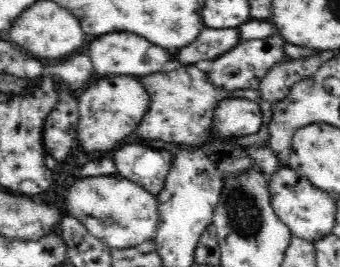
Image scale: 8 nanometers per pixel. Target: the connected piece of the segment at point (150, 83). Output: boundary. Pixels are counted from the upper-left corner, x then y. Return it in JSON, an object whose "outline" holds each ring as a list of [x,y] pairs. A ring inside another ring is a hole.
{"outline":[[[182,65],[174,72],[152,73],[139,76],[137,79],[145,86],[150,97],[149,109],[134,129],[140,139],[202,146],[210,138],[214,110],[218,102],[228,98],[245,98],[260,105],[264,126],[254,134],[237,138],[236,145],[246,148],[269,144],[268,126],[272,120],[275,104],[264,100],[259,89],[224,90],[219,86],[214,86],[209,75],[194,65]]]}

